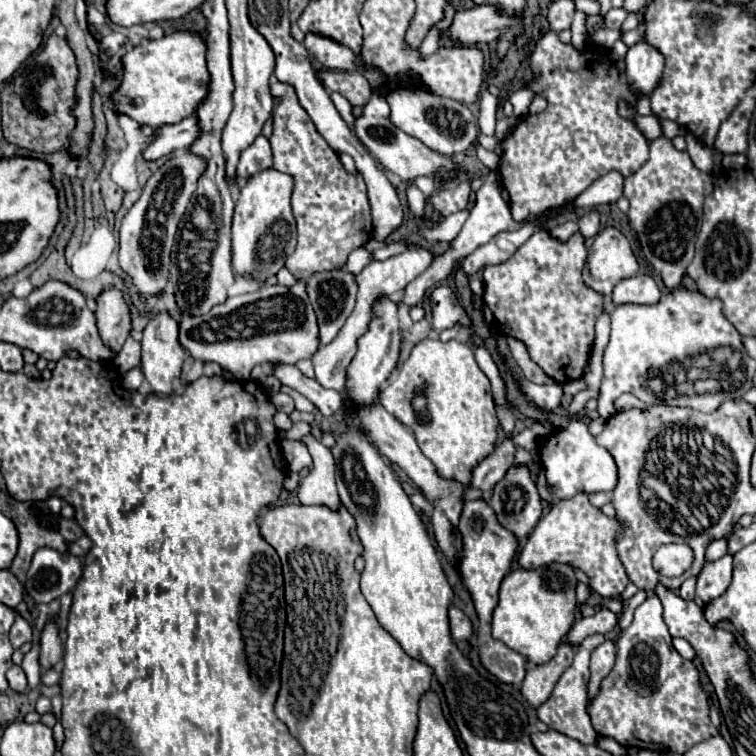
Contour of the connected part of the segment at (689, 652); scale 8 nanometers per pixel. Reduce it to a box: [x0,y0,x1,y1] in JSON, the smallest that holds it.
[672,637,694,659]

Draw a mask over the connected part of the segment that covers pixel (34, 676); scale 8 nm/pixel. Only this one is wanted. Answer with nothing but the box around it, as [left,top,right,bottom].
[22,645,42,693]

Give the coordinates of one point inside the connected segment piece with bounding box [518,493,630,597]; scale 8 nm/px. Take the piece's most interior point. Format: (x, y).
(575, 532)

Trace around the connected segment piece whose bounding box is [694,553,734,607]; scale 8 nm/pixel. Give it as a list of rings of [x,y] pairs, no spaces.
[[[726,553],[724,557],[704,565],[704,569],[696,581],[696,599],[694,599],[700,607],[704,607],[708,601],[720,597],[728,589],[728,585],[732,581],[732,561],[734,561],[734,557],[730,553]]]

